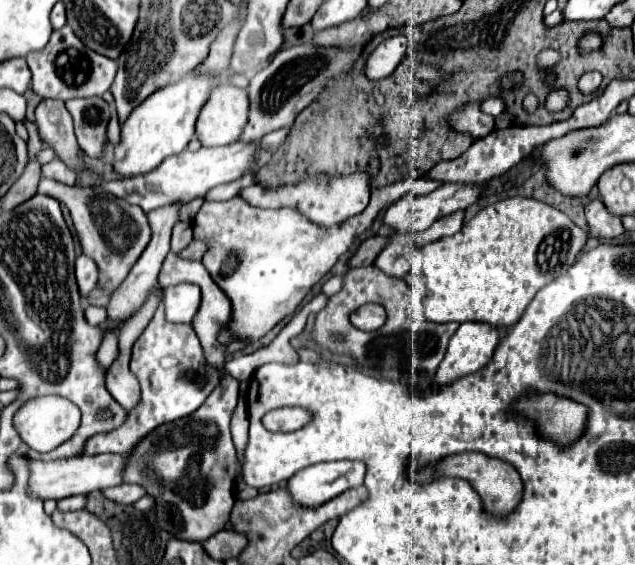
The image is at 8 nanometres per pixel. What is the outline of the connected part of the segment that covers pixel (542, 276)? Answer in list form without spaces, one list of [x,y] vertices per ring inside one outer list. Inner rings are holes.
[[[514,196],[502,202],[490,204],[468,220],[460,232],[450,238],[436,240],[422,248],[424,252],[424,278],[426,300],[424,314],[432,322],[490,322],[494,326],[516,324],[536,292],[550,284],[556,276],[562,276],[578,258],[588,236],[578,228],[564,212],[534,198]]]

